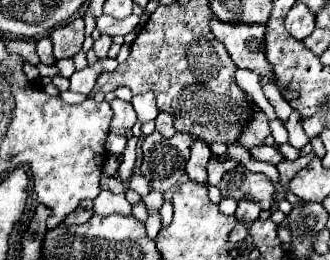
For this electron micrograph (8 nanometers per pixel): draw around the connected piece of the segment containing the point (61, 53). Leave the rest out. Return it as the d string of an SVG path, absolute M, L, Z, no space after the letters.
M75 17L67 25L53 29L49 37L55 47L55 59L73 57L83 45L83 17Z

